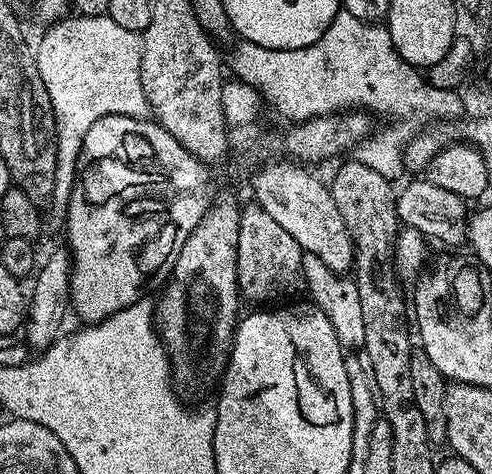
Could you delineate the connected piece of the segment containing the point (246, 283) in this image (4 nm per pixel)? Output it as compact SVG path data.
M256 200L250 201L250 206L247 204L241 206L239 244L237 245L237 288L246 303L269 304L272 303L269 302L272 298L285 298L288 294L295 293L300 286L302 289L301 258L303 259L303 251L295 236L290 236L272 216L267 216L267 212Z

